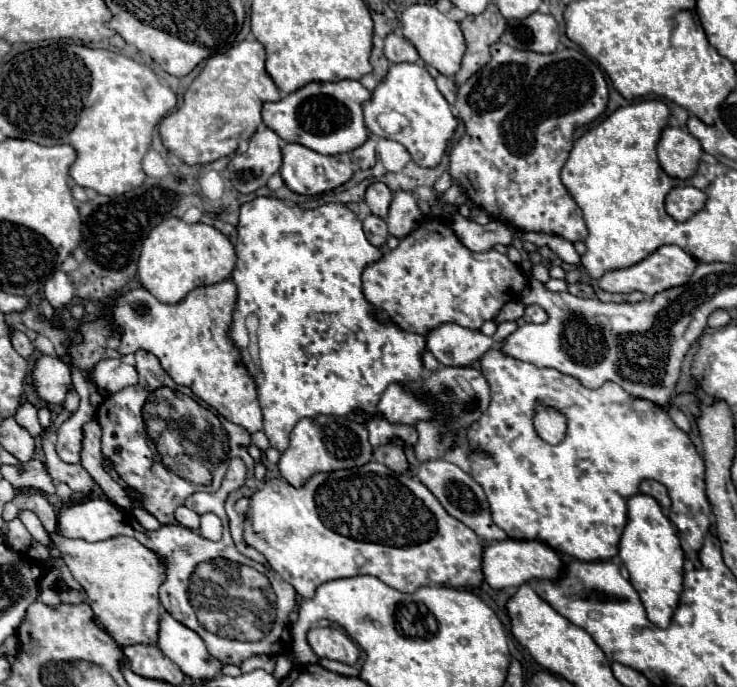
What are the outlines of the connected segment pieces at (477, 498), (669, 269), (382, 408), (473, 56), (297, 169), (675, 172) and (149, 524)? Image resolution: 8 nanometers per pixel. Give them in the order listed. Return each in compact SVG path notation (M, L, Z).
M445 459L425 461L425 463L421 463L417 477L439 499L439 503L445 507L445 511L449 515L453 515L455 519L465 523L481 539L485 539L485 541L503 541L507 537L503 529L493 525L493 519L489 517L489 505L485 505L485 493L481 493L481 487L473 481L473 477L469 477L469 473L461 471L457 465L453 465Z
M663 245L661 249L657 249L655 253L651 253L645 261L641 261L637 265L631 265L631 267L625 267L625 269L607 271L599 279L599 287L605 289L605 291L611 291L611 293L641 291L647 297L653 297L659 291L685 285L689 281L691 273L695 271L695 267L697 267L697 261L689 253L685 253L681 247L677 247L677 245Z
M391 385L383 393L377 409L389 423L405 423L411 427L415 427L415 423L421 419L433 417L433 405L417 399L409 389L401 385Z
M489 5L477 17L465 17L461 21L461 31L467 43L461 69L455 75L455 83L463 85L473 73L477 73L489 61L489 47L499 41L505 31L505 19L495 5Z
M287 143L283 147L283 165L279 173L291 191L299 195L317 195L323 191L331 191L343 185L345 181L349 181L353 175L353 163L347 153L331 157L331 155L319 155L301 143Z
M667 125L661 131L657 143L657 155L659 155L659 165L669 177L689 179L699 165L701 153L703 149L699 141L687 129Z
M135 507L135 509L133 509L133 517L135 517L147 531L157 531L157 529L161 527L161 523L159 523L151 513L147 513L147 511L141 509L141 507Z

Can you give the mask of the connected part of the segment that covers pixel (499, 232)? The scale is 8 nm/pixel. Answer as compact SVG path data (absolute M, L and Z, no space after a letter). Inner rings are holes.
M455 213L451 229L457 233L457 237L461 237L461 243L475 253L491 251L497 243L509 245L511 237L513 237L511 231L501 221L499 223L491 221L487 225L479 225L479 223L473 223L471 219L465 219L459 213Z

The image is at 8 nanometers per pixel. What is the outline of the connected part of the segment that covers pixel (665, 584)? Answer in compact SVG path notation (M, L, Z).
M639 493L627 501L627 525L619 543L619 557L629 571L631 585L645 605L647 619L655 627L667 629L683 589L685 555L679 545L677 529L663 515L653 497Z

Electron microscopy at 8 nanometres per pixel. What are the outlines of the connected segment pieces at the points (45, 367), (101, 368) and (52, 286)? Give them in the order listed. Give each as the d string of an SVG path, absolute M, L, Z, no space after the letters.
M39 357L33 367L35 393L47 405L62 404L67 393L69 367L59 357Z
M103 359L95 365L91 373L91 381L97 385L101 395L117 393L123 387L137 383L137 371L131 365L125 365L121 359Z
M57 271L47 283L45 283L45 299L51 303L53 309L63 309L71 303L75 297L75 287L67 273Z

